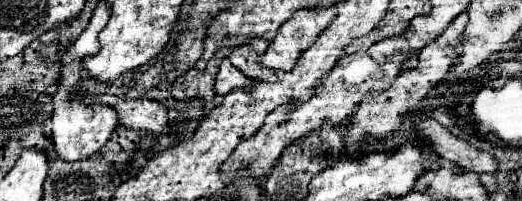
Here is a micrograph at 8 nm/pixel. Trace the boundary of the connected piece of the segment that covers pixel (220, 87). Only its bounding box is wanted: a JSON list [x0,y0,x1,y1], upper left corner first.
[215,57,251,95]

